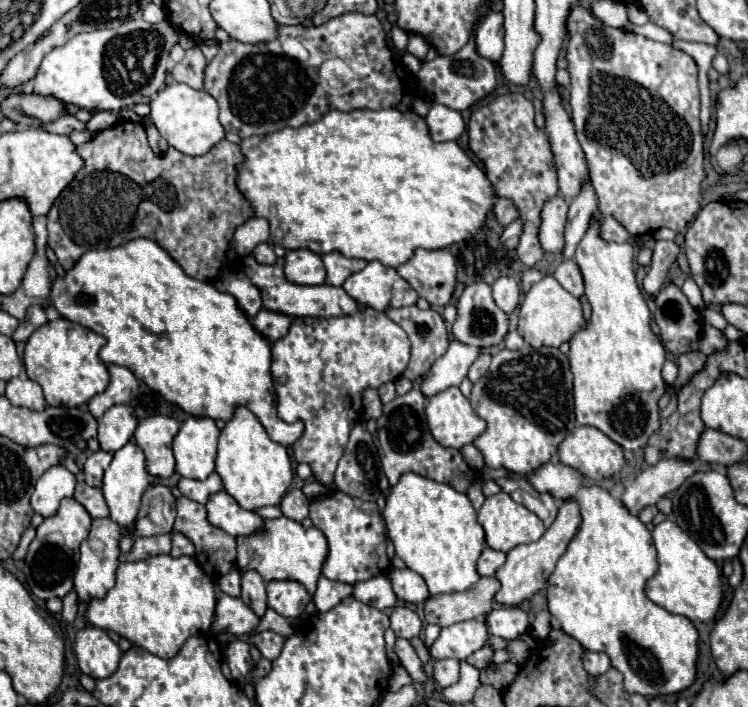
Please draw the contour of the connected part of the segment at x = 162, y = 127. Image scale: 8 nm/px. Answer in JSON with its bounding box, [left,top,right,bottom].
[151,82,225,156]

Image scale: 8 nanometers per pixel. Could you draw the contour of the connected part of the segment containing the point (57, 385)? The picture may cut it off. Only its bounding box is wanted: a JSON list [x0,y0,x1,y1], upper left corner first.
[23,318,109,406]

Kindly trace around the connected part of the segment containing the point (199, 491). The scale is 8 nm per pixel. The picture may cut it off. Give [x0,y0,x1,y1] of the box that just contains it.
[177,472,223,504]

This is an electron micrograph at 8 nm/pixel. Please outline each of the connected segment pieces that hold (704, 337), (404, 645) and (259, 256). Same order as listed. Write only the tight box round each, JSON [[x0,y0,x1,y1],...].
[[697,324,727,356],[393,638,429,684],[253,242,277,264]]

